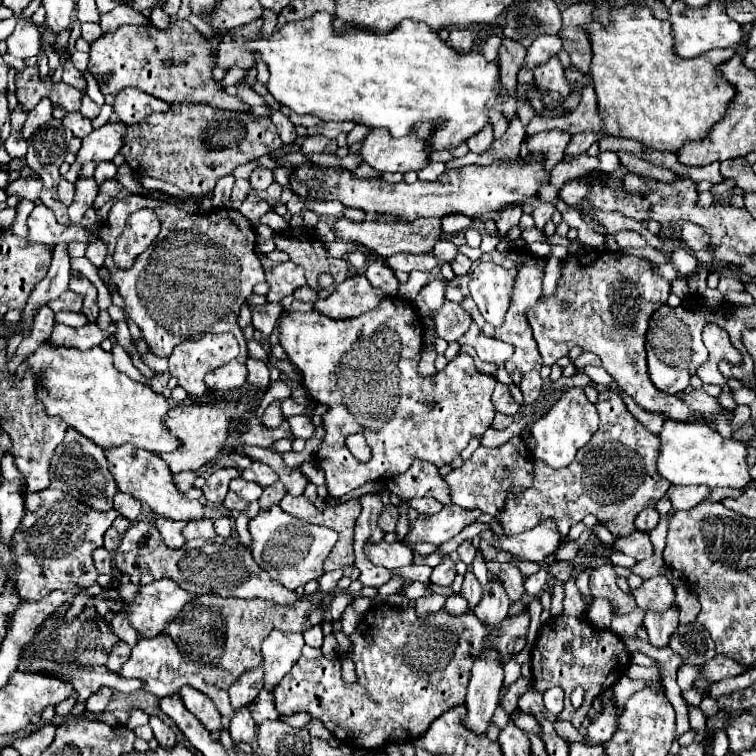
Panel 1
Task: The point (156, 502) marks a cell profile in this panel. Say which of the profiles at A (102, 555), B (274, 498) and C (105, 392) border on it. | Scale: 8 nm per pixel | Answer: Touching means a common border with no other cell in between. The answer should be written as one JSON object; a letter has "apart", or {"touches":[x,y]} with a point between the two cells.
{"A":"apart","B":"apart","C":{"touches":[134,445]}}

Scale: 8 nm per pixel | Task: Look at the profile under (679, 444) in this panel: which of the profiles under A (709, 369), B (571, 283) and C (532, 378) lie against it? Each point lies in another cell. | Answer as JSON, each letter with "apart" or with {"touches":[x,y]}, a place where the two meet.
{"A":"apart","B":{"touches":[680,420]},"C":"apart"}

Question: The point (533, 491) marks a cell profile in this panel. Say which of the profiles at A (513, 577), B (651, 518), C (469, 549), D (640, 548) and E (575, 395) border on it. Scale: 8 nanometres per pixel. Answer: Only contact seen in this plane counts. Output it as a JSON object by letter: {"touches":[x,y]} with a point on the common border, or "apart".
{"A":"apart","B":{"touches":[638,514]},"C":"apart","D":{"touches":[626,535]},"E":{"touches":[578,450]}}

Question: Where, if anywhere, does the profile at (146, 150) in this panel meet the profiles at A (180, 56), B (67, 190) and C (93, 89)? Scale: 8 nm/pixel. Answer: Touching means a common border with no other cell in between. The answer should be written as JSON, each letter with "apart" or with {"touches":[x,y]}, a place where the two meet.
{"A":{"touches":[192,102]},"B":"apart","C":"apart"}

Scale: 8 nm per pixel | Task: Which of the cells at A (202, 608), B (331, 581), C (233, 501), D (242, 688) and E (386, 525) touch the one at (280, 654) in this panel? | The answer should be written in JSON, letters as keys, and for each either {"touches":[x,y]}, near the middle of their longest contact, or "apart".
{"A":{"touches":[268,636]},"B":"apart","C":"apart","D":{"touches":[263,676]},"E":"apart"}

